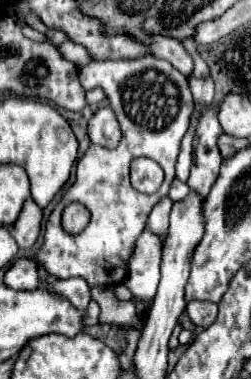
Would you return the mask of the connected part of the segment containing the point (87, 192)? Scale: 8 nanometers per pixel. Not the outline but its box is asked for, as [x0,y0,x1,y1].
[37,55,193,287]

